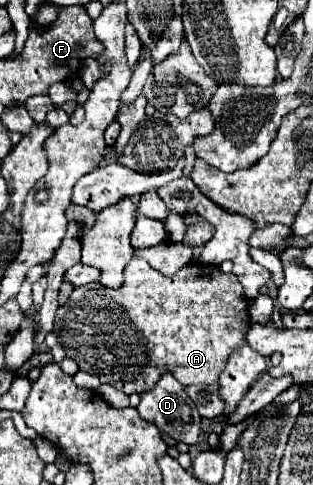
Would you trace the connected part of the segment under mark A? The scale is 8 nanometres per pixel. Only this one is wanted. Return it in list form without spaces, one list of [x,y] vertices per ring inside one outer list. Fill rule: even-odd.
[[[132,259],[124,269],[124,283],[116,289],[100,283],[74,287],[66,305],[58,307],[54,321],[54,335],[64,347],[66,355],[102,383],[118,391],[144,393],[156,385],[162,373],[174,373],[184,385],[210,385],[218,381],[230,355],[246,343],[250,329],[250,313],[244,291],[234,273],[222,273],[214,265],[190,263],[172,276],[164,276],[152,269],[144,259]]]

